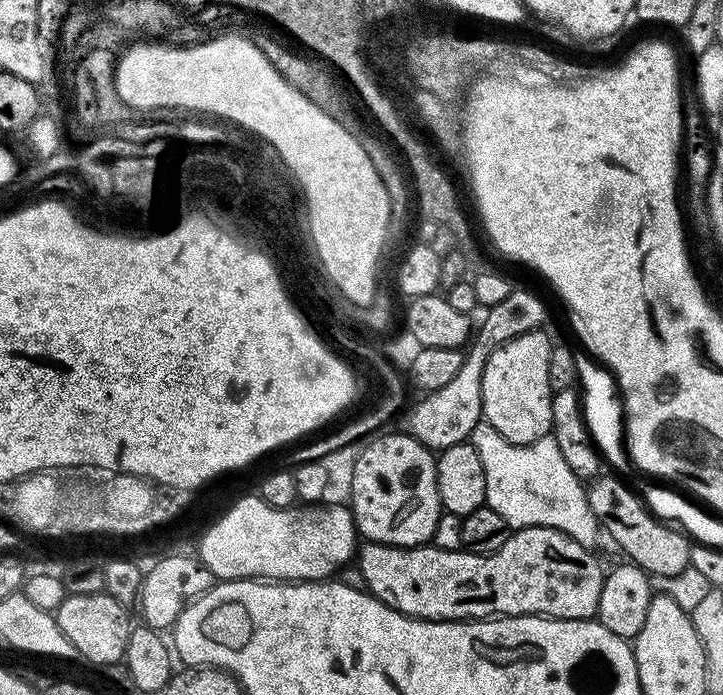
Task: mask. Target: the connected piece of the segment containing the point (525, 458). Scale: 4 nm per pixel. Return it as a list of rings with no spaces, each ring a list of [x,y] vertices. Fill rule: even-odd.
[[[482,422],[472,431],[470,443],[474,446],[474,450],[478,450],[478,458],[482,458],[482,470],[486,470],[487,507],[498,510],[498,514],[502,514],[502,518],[506,518],[506,522],[514,530],[553,528],[574,538],[574,542],[578,542],[584,548],[595,549],[597,547],[596,539],[602,536],[600,521],[590,510],[585,485],[580,477],[574,474],[574,470],[570,470],[566,458],[562,458],[562,450],[558,450],[555,436],[551,434],[543,436],[533,444],[515,444],[502,438],[502,434],[494,430],[494,426]]]

